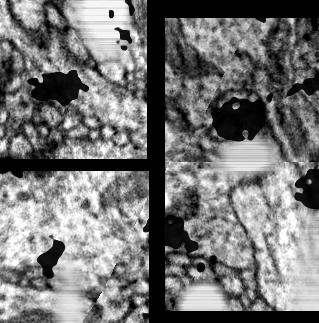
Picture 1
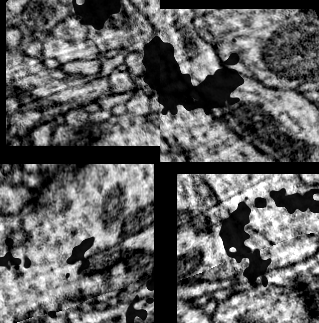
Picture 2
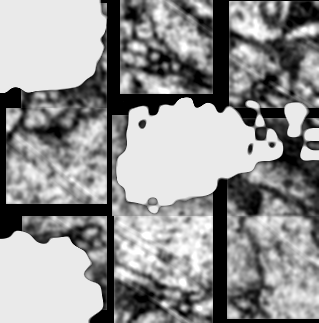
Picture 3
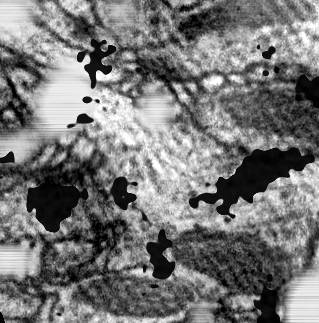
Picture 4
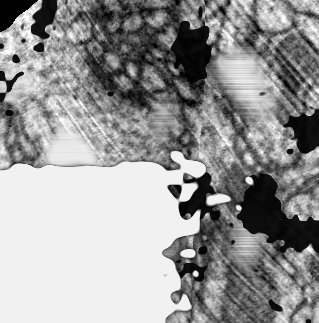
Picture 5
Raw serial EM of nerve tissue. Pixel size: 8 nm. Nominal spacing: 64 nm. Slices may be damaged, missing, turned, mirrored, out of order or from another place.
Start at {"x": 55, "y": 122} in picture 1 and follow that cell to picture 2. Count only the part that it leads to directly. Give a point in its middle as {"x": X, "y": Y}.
{"x": 25, "y": 120}

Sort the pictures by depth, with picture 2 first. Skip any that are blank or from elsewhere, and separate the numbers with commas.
2, 1, 5, 3, 4

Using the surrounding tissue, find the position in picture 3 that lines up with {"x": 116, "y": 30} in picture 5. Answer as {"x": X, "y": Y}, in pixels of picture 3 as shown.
{"x": 47, "y": 99}

